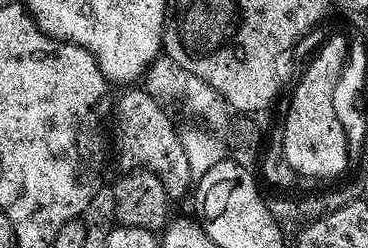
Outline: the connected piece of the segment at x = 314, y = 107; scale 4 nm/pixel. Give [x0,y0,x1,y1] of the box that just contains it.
[281,33,351,177]

